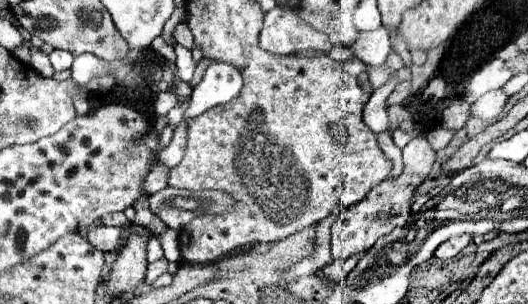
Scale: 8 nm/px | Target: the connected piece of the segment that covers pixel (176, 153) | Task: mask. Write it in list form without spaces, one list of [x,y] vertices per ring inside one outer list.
[[[182,121],[176,131],[174,131],[174,137],[172,137],[172,143],[160,151],[158,159],[162,163],[166,163],[168,167],[176,167],[184,155],[184,147],[186,147],[186,141],[188,141],[188,121]]]

